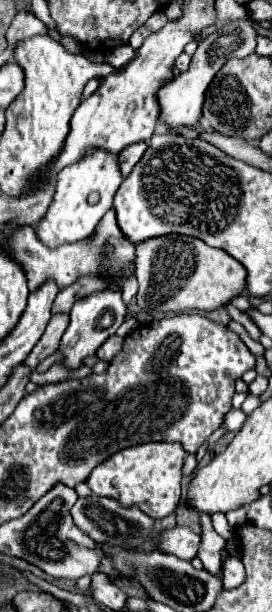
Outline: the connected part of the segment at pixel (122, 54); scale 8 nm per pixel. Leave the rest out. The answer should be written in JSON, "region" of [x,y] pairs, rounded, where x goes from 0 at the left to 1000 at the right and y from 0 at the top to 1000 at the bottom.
{"region":[[[460,72],[460,75],[438,75],[438,78],[423,78],[415,85],[393,88],[393,105],[423,108],[423,111],[445,111],[445,108],[460,108],[489,92],[496,92],[496,82],[489,82],[474,72]]]}

